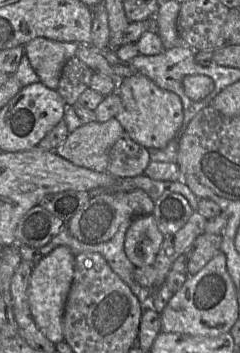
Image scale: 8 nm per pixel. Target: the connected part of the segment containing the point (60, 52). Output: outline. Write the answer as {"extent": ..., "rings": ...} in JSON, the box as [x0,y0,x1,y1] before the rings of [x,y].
{"extent":[24,37,79,90],"rings":[[[37,37],[24,45],[24,50],[40,82],[57,90],[63,67],[76,56],[79,45],[78,42],[60,42]]]}

